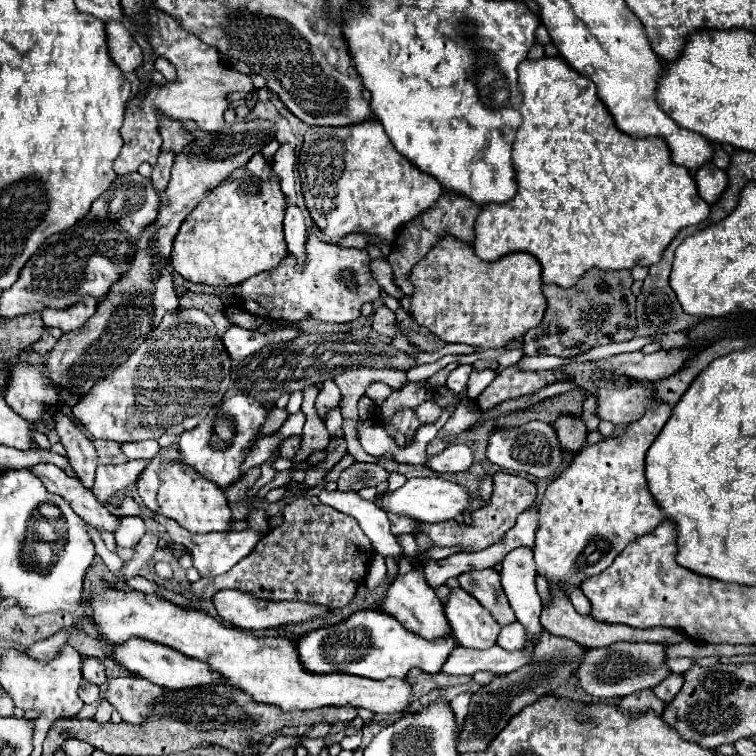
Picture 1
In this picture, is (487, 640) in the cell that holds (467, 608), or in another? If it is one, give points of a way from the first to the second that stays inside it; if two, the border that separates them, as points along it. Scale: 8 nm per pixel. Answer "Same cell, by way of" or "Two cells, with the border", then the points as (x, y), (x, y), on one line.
Same cell, by way of (475, 635), (480, 642)

